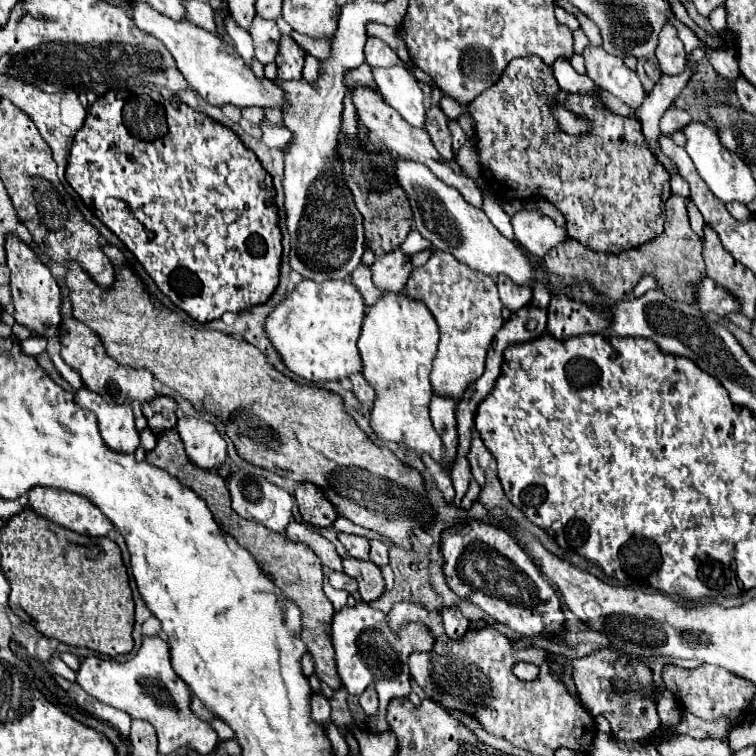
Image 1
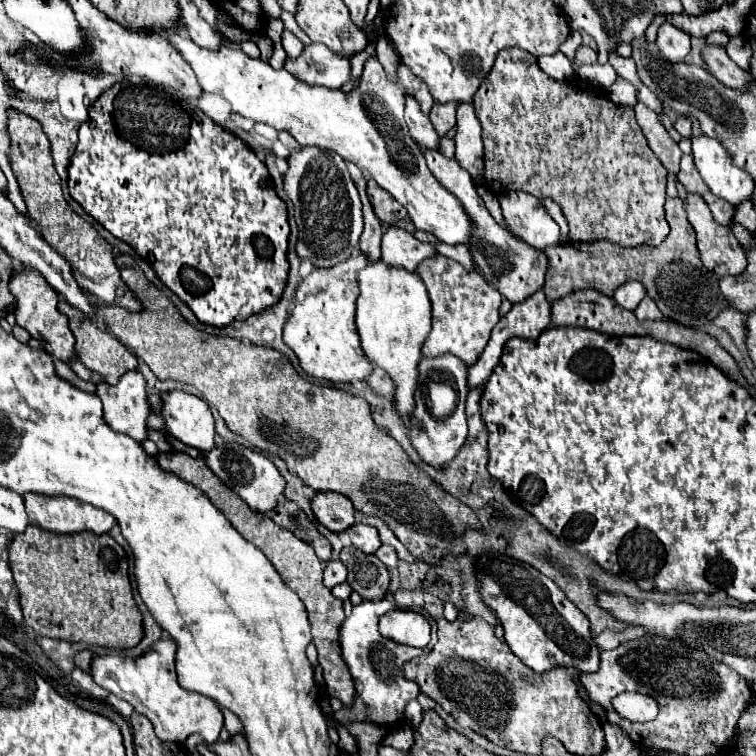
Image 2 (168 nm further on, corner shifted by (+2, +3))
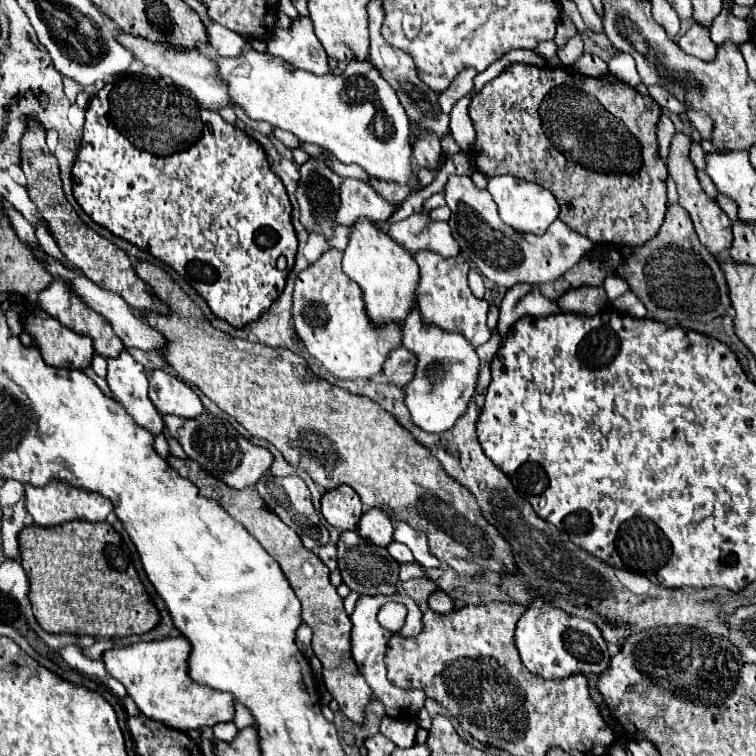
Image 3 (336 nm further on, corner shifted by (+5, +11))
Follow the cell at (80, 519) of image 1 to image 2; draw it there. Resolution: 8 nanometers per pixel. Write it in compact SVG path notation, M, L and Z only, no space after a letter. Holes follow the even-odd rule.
M26 494L26 514L32 524L60 534L72 534L72 532L92 532L92 534L106 534L112 526L116 526L116 518L110 516L104 510L94 508L92 504L78 502L76 498L68 496L44 496L44 494Z

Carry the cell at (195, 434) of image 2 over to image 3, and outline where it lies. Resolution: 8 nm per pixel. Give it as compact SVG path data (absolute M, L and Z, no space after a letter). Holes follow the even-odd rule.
M153 370L149 376L149 398L161 414L193 418L205 410L193 388L165 370Z

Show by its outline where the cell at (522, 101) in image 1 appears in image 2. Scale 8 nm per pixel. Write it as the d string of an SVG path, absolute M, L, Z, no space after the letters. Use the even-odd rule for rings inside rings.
M504 48L502 52L498 52L498 58L494 62L494 68L490 72L490 76L486 76L486 80L482 82L482 88L478 88L478 92L474 94L474 110L476 110L476 118L482 124L482 140L484 140L484 158L486 158L486 166L484 166L484 182L486 188L496 194L502 196L506 192L526 192L532 194L536 198L552 198L554 202L558 202L562 206L562 212L570 224L570 240L572 242L596 242L596 240L608 240L612 244L624 246L624 248L632 248L632 246L640 246L640 244L648 244L648 246L658 246L666 236L668 236L668 222L664 218L664 202L666 202L666 168L662 168L662 164L658 164L658 160L654 160L654 152L650 152L650 146L646 144L646 138L642 134L642 130L636 124L634 118L634 110L630 106L618 106L614 104L610 98L606 98L600 90L592 90L592 86L580 78L572 78L572 80L552 80L548 78L540 66L538 60L530 54L524 52L520 48Z

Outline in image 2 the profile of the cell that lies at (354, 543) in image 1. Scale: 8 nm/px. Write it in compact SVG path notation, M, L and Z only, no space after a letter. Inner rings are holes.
M354 524L346 530L346 534L350 536L352 540L352 546L362 550L364 554L374 554L380 546L380 540L378 540L378 532L376 528L372 526L366 526L366 524Z

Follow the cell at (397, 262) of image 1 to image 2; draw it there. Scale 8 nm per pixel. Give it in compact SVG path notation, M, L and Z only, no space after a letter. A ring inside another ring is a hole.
M392 226L382 236L382 262L392 268L404 268L406 272L414 272L422 258L432 256L434 246L418 242L410 232Z

